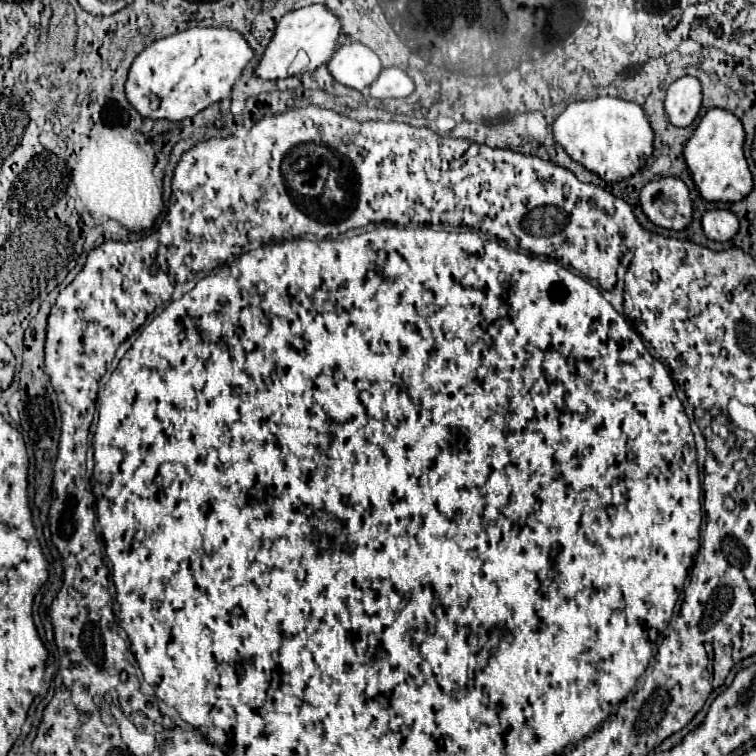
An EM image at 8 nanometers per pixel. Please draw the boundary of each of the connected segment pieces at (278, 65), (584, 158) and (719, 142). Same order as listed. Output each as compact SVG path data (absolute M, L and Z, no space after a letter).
M313 4L307 8L293 10L285 14L277 24L269 46L265 48L261 60L255 66L255 76L261 80L279 80L287 78L287 72L288 76L296 76L314 71L317 66L325 64L333 56L337 36L339 36L339 20L325 6Z
M613 96L571 102L553 122L553 138L575 162L605 182L631 178L653 154L653 130L643 108Z
M713 108L701 118L699 126L685 144L685 164L703 200L737 202L751 192L753 180L743 156L743 140L745 140L743 126L739 118L735 118L731 112Z

